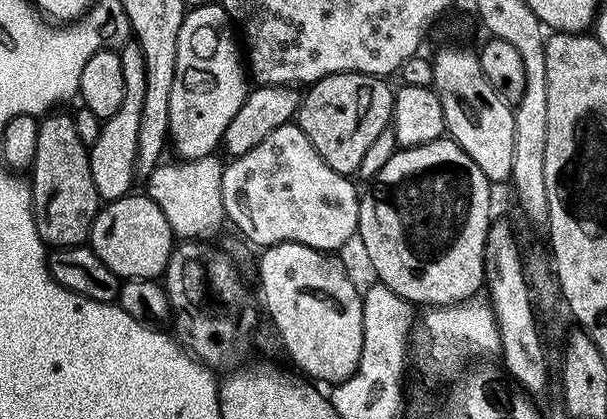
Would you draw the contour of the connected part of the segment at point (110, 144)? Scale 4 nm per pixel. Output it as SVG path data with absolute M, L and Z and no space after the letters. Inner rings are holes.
M131 41L121 48L119 52L121 65L124 70L124 101L121 102L120 109L111 119L105 120L100 129L100 137L96 137L94 143L89 144L90 168L92 169L92 181L98 190L98 198L102 201L119 199L121 195L131 194L133 183L136 183L135 167L137 165L137 141L140 137L140 109L144 105L144 53L136 41Z

